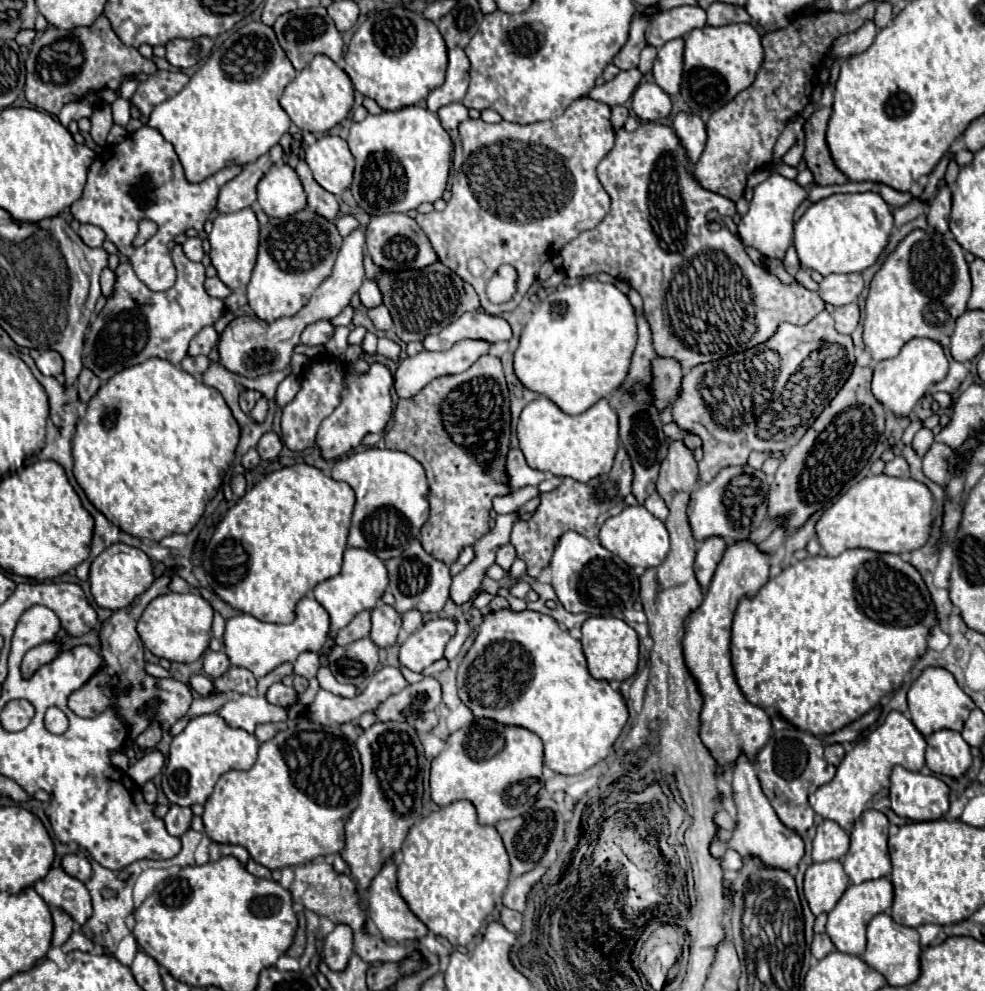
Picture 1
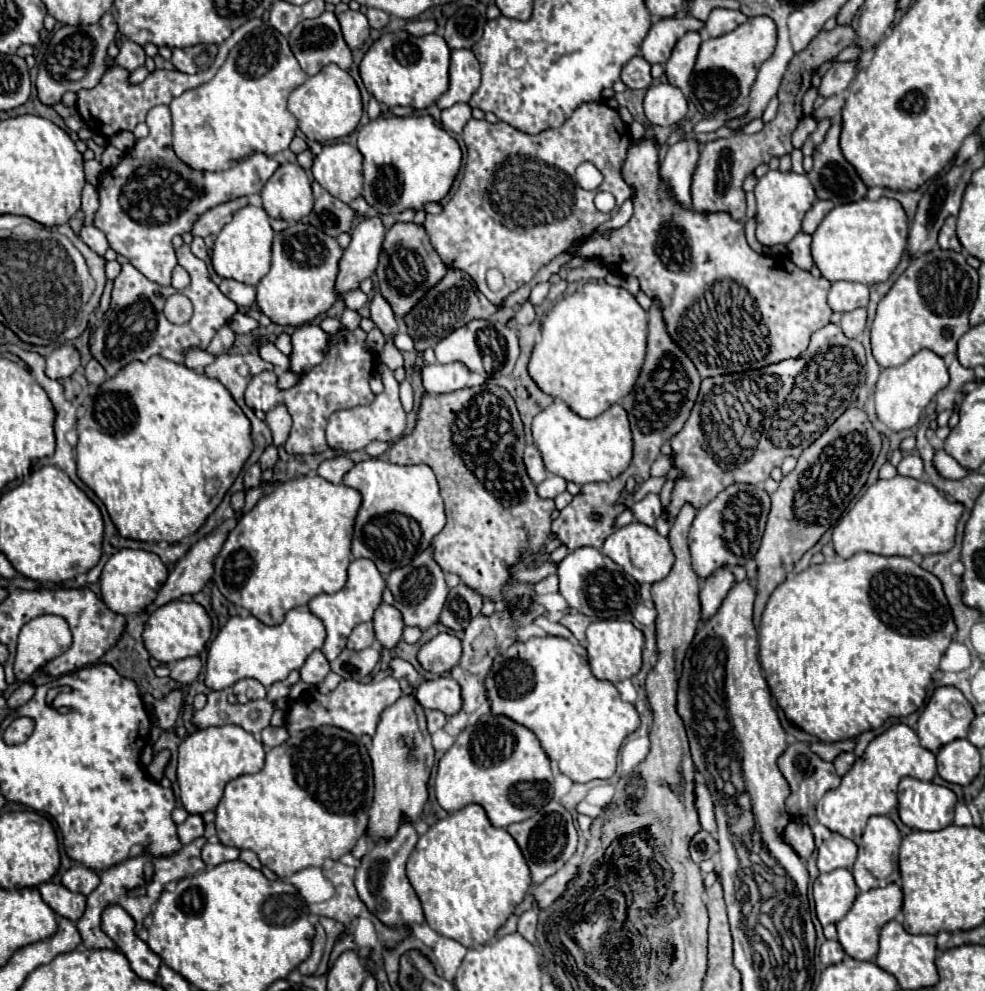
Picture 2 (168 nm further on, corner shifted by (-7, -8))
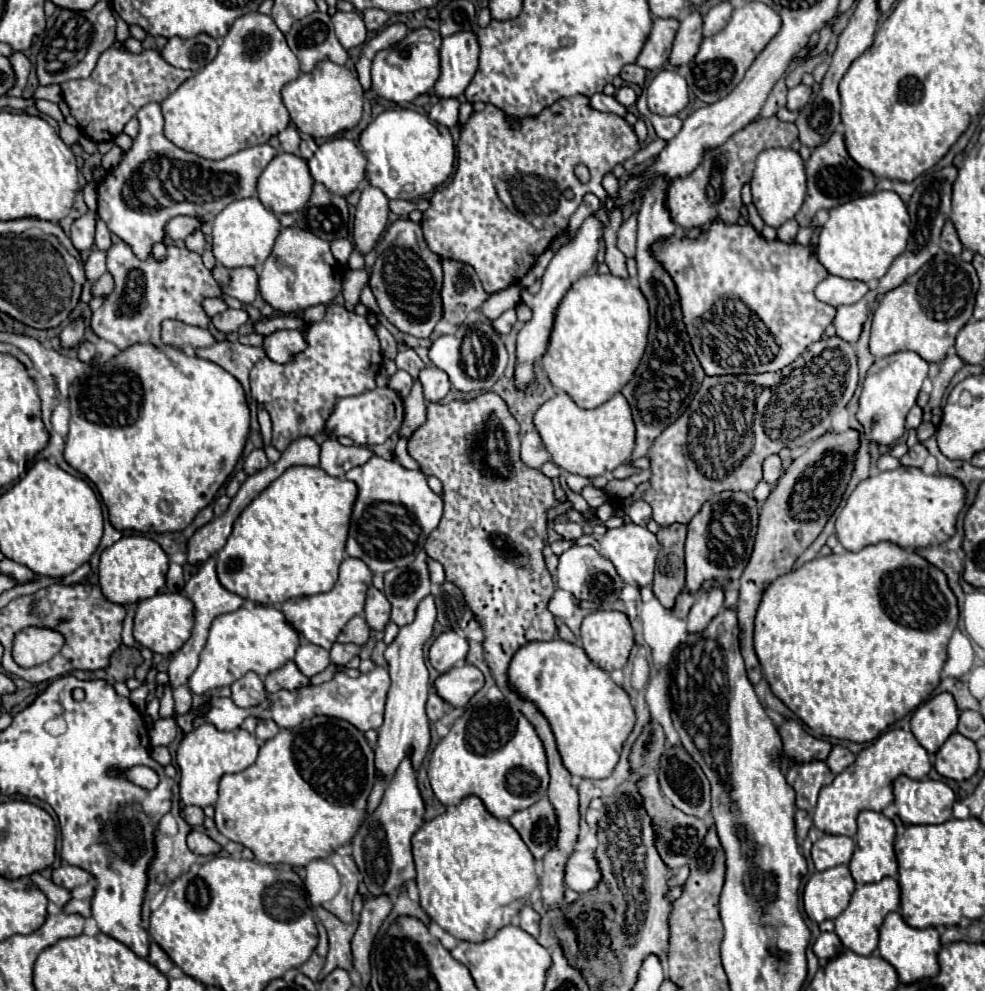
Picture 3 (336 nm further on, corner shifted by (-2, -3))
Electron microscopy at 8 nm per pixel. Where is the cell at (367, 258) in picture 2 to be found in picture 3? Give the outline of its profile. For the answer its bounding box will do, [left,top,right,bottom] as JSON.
[354,186,388,256]

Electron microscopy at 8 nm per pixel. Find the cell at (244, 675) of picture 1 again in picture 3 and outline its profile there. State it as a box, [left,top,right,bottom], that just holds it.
[232,672,268,708]

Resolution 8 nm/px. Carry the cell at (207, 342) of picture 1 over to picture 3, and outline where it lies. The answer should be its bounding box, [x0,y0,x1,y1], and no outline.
[212,308,248,334]

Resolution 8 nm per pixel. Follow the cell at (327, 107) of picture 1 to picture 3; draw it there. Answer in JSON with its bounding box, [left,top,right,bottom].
[282,60,364,138]

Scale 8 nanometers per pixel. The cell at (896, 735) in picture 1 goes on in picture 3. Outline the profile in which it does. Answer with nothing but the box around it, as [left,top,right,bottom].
[814,728,930,836]

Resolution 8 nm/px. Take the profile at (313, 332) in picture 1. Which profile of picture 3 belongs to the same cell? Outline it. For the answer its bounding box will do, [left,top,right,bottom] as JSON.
[264,330,306,364]

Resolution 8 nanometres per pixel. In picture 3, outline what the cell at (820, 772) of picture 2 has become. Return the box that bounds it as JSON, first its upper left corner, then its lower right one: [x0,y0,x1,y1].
[786,760,834,812]

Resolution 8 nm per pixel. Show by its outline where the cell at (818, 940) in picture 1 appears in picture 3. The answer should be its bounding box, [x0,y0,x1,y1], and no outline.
[814,932,844,960]

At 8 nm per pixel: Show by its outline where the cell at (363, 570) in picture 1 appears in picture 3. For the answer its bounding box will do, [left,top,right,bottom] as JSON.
[284,558,372,650]

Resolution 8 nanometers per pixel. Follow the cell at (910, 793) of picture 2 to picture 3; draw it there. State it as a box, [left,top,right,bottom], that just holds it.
[893,776,952,824]

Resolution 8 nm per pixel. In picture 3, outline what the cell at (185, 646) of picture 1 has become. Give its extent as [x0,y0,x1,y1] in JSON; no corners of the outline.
[134,592,194,656]

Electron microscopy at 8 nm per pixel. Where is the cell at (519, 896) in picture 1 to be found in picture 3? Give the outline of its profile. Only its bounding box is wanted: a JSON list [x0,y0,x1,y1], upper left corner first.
[564,850,600,892]

